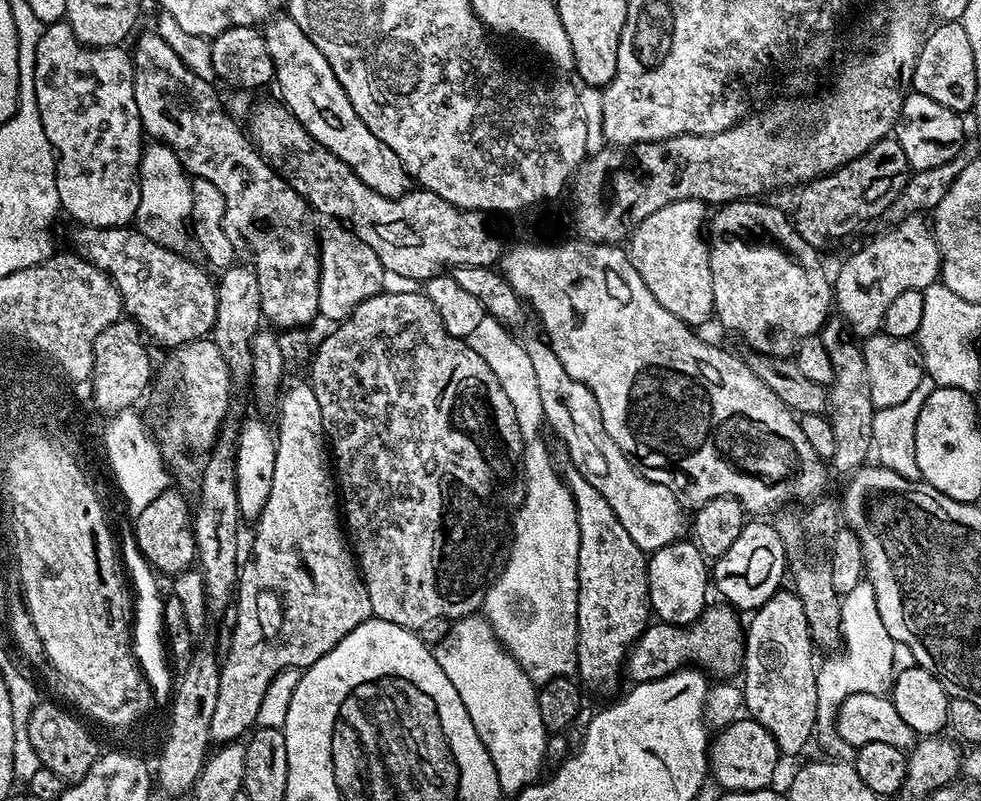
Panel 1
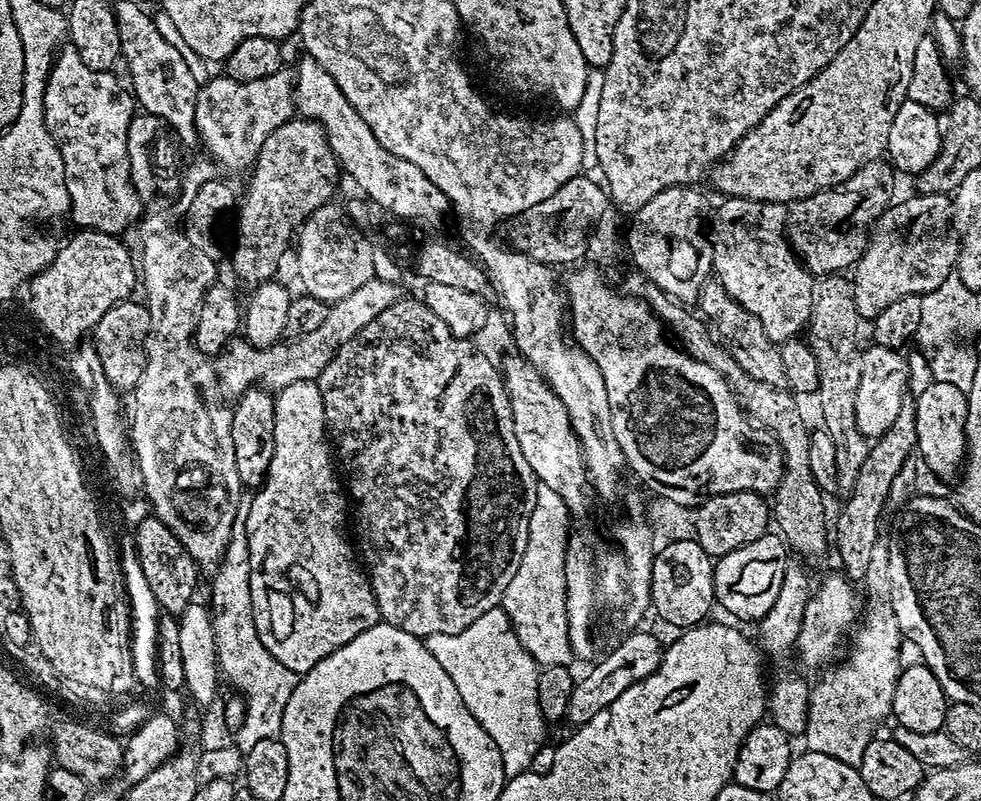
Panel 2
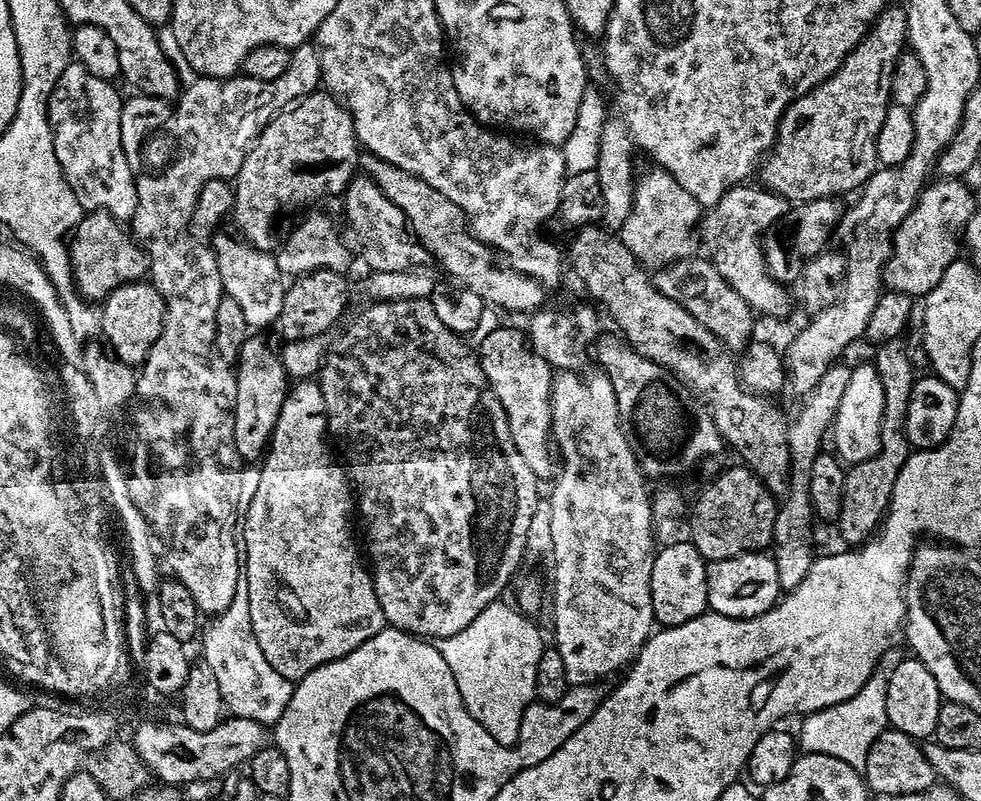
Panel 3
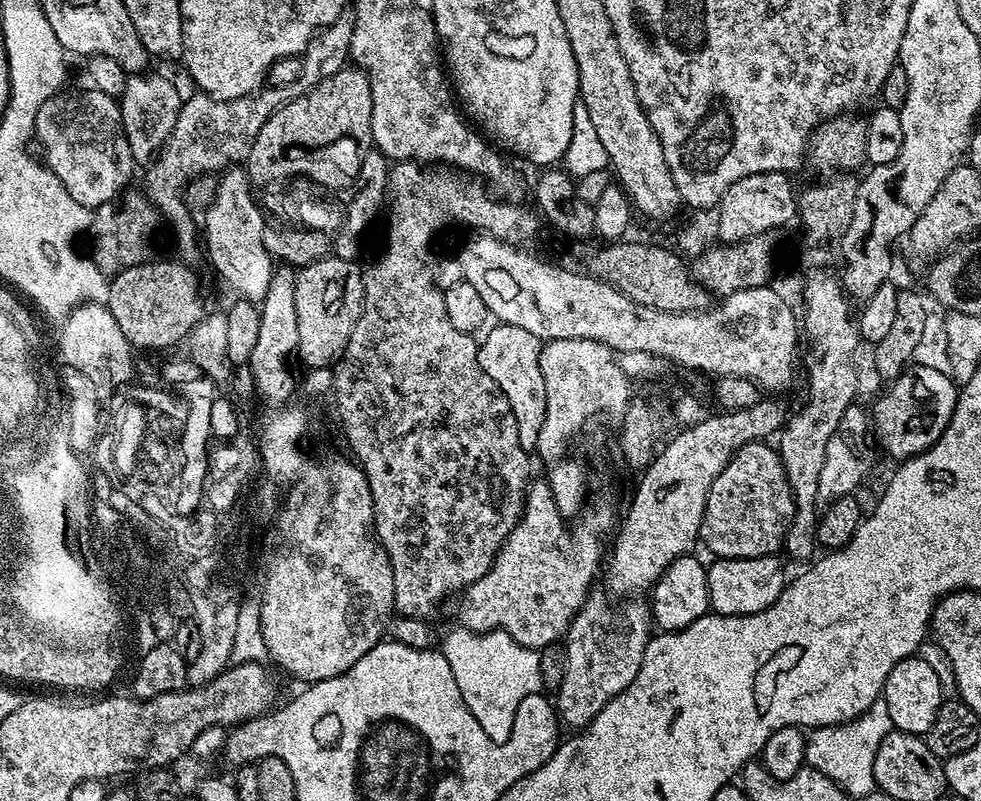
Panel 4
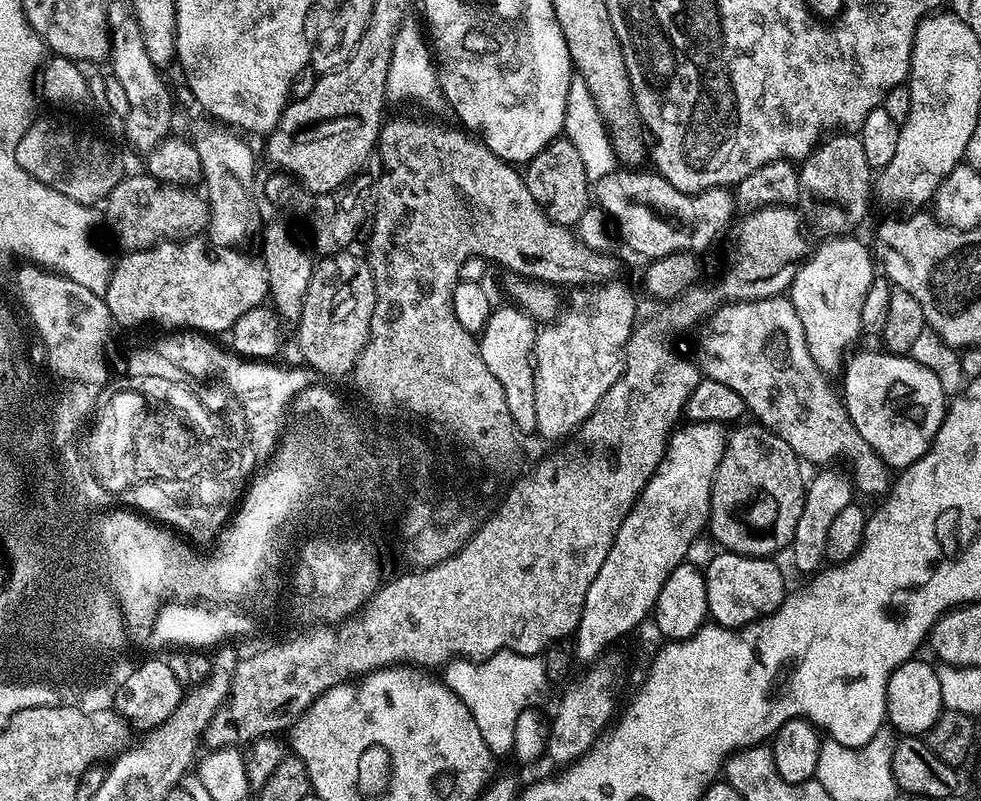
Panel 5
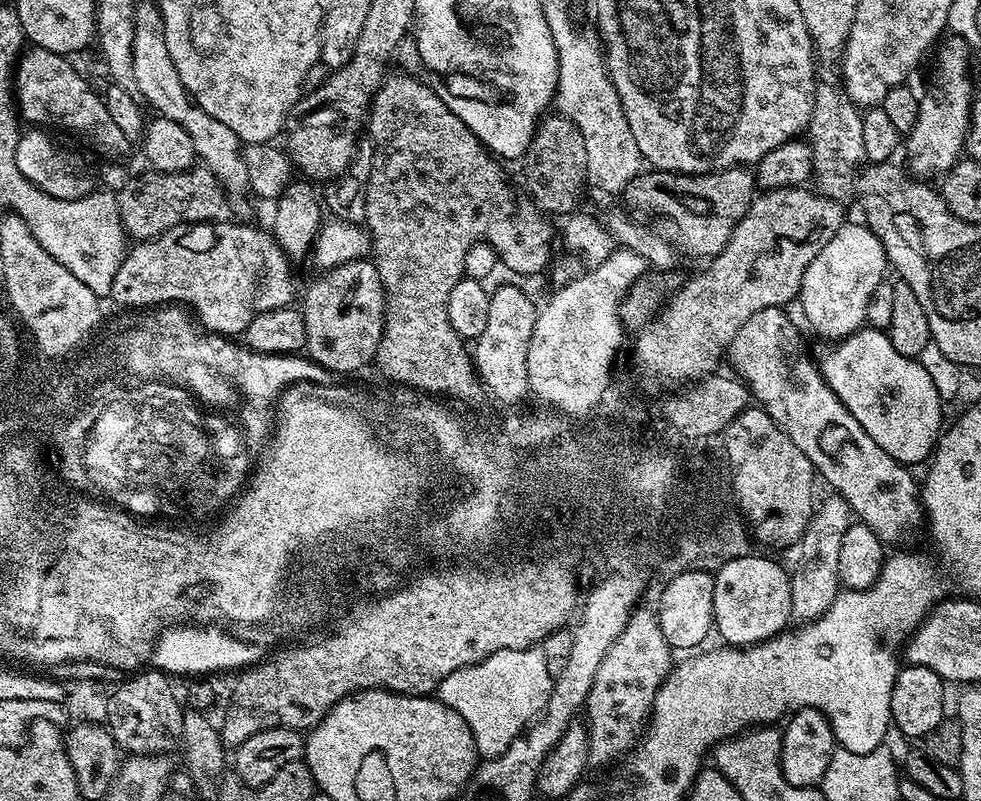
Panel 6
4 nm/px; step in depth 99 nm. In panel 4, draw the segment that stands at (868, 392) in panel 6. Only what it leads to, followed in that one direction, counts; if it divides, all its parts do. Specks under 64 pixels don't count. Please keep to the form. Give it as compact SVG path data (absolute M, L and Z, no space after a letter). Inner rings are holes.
M915 365L904 369L903 374L891 381L890 386L873 404L870 404L870 419L875 439L896 459L896 462L911 460L922 454L946 430L954 414L958 385L946 373Z

